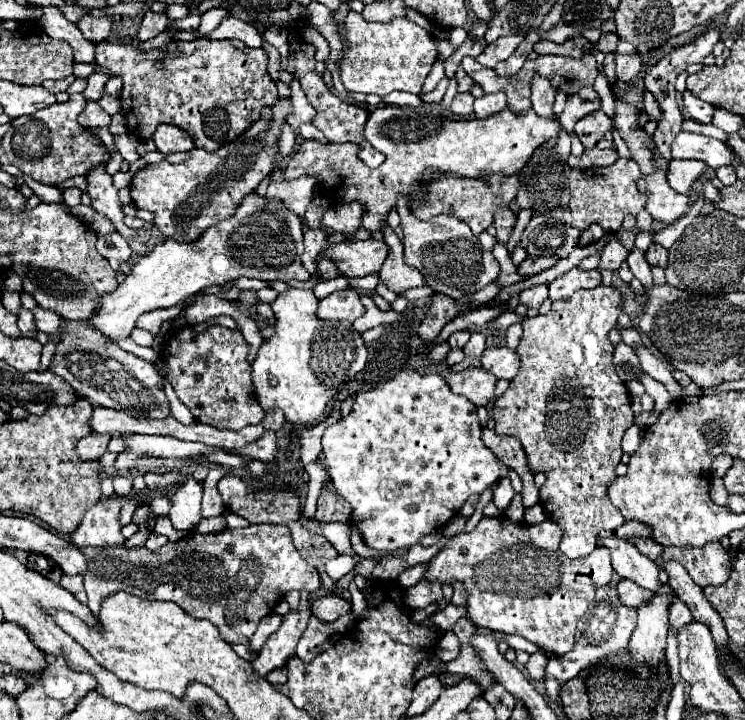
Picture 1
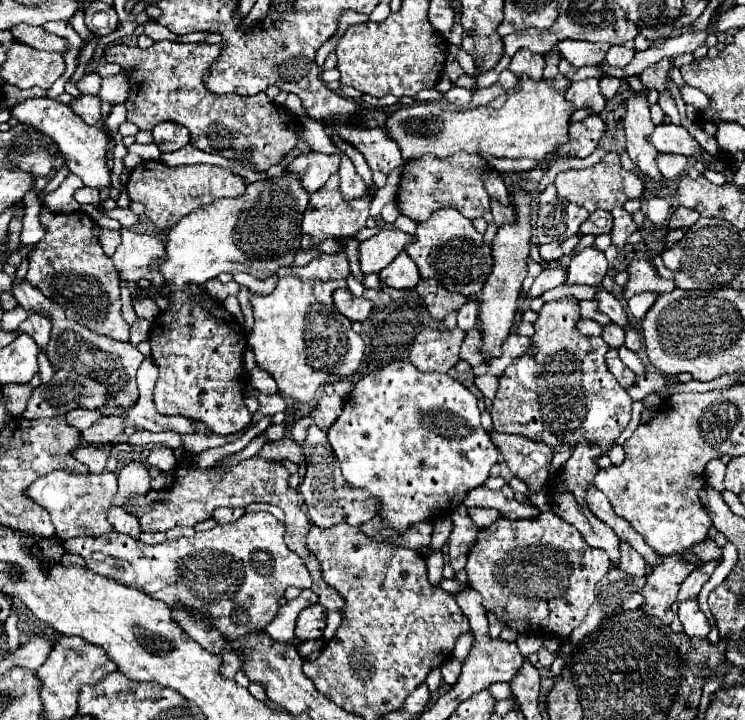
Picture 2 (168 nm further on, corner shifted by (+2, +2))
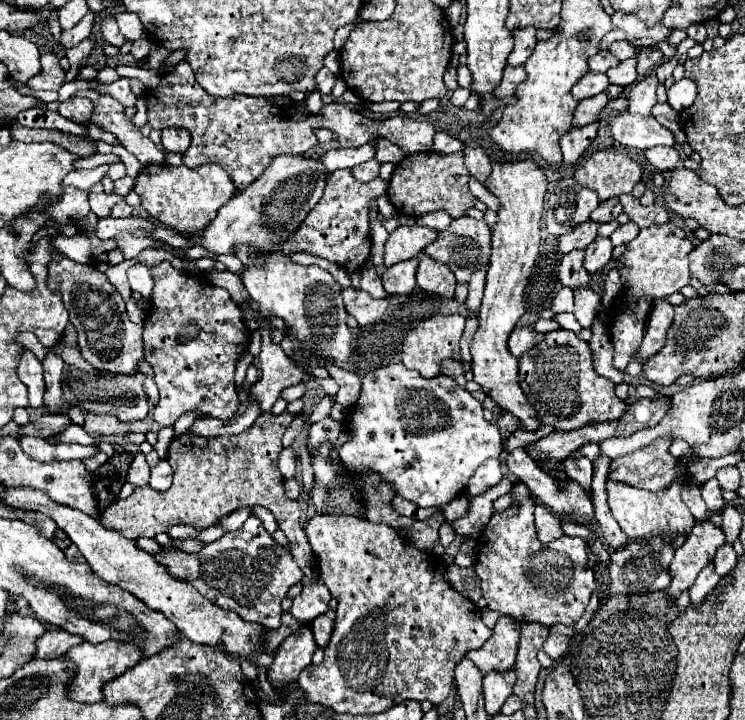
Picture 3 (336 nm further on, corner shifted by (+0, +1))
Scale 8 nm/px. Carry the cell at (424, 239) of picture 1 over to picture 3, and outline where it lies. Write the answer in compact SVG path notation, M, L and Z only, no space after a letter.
M468 216L456 218L444 232L440 232L438 240L432 242L430 246L424 248L424 254L428 254L430 258L444 262L450 266L452 272L456 272L456 280L458 282L468 282L470 276L482 268L484 264L488 264L488 256L490 256L490 228L486 224L486 220L474 220Z

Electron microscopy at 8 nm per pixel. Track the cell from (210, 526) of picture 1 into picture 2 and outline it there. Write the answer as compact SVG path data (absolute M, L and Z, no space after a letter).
M224 507L224 509L216 509L214 515L212 515L212 519L214 519L218 525L228 525L228 523L238 521L242 515L244 515L244 509L230 509L230 507Z

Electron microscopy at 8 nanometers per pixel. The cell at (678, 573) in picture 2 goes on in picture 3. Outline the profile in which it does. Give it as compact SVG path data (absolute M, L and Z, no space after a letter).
M710 520L698 522L696 528L692 528L692 536L688 536L686 542L676 550L676 556L670 564L672 572L672 584L668 588L670 600L674 600L674 596L680 596L684 590L692 586L696 574L714 558L716 550L724 542L726 540L722 526L716 526Z

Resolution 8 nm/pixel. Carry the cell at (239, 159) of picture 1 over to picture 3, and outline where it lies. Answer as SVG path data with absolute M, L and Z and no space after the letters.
M170 164L144 166L136 178L134 190L140 196L142 208L152 218L156 218L164 226L170 226L184 234L202 232L212 222L212 216L216 216L218 208L224 206L236 192L226 170L222 170L216 164L204 164L196 170L190 170L184 164L180 164L180 166L170 166Z

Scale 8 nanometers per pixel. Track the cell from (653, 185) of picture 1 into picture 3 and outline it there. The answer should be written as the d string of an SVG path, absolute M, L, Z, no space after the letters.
M654 72L644 76L640 82L632 84L628 88L628 100L630 100L628 110L638 114L650 114L650 108L656 104L656 86L658 78Z

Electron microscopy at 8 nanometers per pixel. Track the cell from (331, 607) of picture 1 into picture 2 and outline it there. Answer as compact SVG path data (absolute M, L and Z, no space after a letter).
M314 603L314 607L306 607L306 611L300 613L298 625L296 625L296 641L310 641L320 639L326 629L326 607L320 607L320 603Z

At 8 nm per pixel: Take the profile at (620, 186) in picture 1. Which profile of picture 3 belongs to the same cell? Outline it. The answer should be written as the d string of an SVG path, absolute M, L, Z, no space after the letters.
M600 150L592 154L574 174L582 186L596 190L600 200L632 192L640 182L640 176L642 168L628 154L616 150Z

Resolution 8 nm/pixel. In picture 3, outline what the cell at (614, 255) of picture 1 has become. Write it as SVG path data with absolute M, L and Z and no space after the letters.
M632 194L628 196L620 196L620 202L624 206L624 212L630 216L632 222L636 222L640 228L652 226L652 224L666 224L670 222L668 210L660 204L650 204L650 206L642 206L638 198L634 198Z

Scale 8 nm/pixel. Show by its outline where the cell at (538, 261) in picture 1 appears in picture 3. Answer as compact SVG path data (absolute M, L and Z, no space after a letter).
M592 220L578 224L572 232L568 232L568 236L560 236L560 252L568 254L574 248L586 248L598 236L598 228L600 228L600 224L596 224Z

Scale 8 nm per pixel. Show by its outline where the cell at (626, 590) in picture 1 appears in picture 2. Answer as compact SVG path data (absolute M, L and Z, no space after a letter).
M622 541L622 559L618 561L616 567L626 571L628 575L646 575L644 559L626 541Z

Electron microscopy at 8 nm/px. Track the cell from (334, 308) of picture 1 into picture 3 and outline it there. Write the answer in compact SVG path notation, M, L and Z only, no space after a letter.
M356 288L342 290L342 300L344 300L346 312L354 316L360 326L370 326L380 321L382 314L388 308L388 298L376 300L368 292L356 290Z

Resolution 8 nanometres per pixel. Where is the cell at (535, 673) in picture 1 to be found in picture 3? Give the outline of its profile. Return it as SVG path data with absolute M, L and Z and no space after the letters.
M556 624L550 628L550 636L544 642L544 652L550 658L560 658L562 654L568 652L570 646L570 638L574 636L574 628L572 626L564 626L564 624Z

